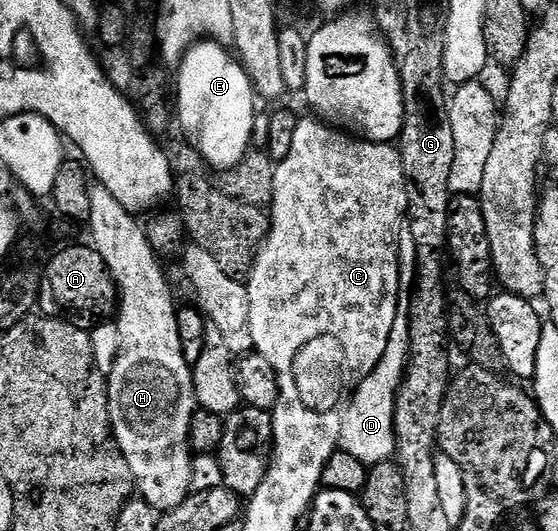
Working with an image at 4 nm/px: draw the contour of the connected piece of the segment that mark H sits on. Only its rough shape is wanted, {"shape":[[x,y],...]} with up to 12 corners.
{"shape":[[93,186],[118,292],[112,432],[139,498],[192,491],[198,410],[178,303],[135,214]]}

